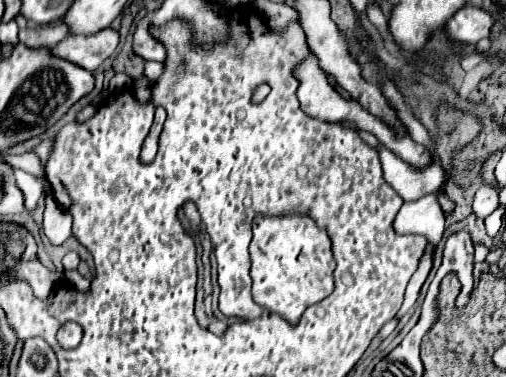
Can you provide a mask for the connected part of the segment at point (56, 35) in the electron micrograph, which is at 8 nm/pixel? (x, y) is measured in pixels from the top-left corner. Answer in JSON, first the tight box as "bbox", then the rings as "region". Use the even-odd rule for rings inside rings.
{"bbox":[18,24,67,48],"region":[[[65,24],[47,26],[43,30],[22,29],[18,34],[19,42],[27,48],[53,48],[61,38],[67,36]]]}

